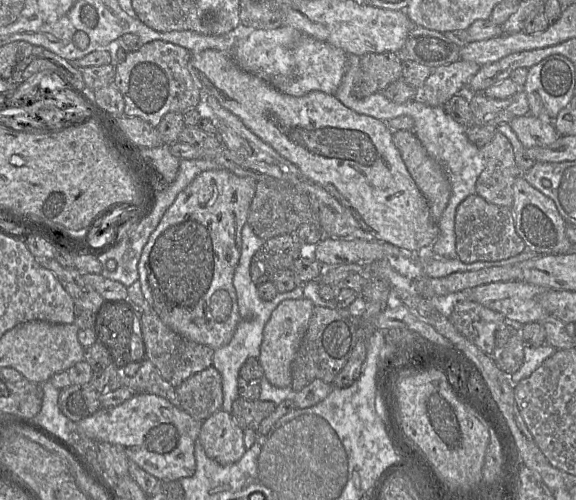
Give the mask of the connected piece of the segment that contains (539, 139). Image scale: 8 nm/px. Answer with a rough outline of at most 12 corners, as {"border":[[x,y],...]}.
{"border":[[530,114],[509,125],[526,149],[560,137],[553,122]]}

